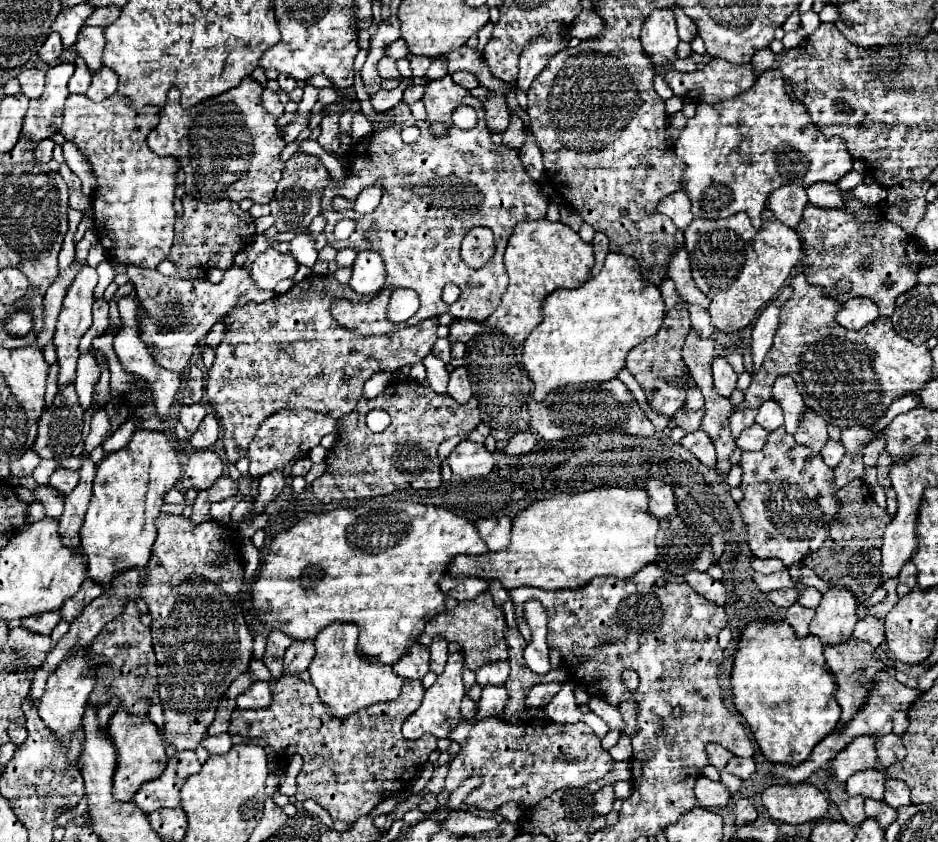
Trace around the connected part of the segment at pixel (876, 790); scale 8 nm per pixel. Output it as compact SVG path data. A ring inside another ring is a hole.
M866 769L862 773L854 773L846 781L846 791L850 795L882 799L882 795L884 795L884 781L886 781L884 773L880 773L878 769Z

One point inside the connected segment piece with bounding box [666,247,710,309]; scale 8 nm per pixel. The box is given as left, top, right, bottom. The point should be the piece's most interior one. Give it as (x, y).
(678, 270)

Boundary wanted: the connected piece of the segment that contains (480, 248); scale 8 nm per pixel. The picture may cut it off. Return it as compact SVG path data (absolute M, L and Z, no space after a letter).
M474 227L472 231L466 233L460 249L460 257L466 265L474 267L484 267L494 253L494 235L488 227Z

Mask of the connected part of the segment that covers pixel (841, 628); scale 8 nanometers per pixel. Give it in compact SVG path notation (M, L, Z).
M830 585L826 593L822 593L822 601L816 607L816 615L810 623L810 633L820 637L822 643L840 643L852 635L858 601L854 593L840 585Z

